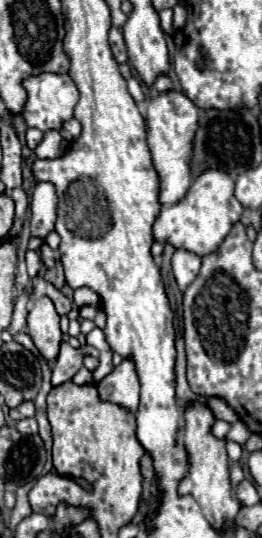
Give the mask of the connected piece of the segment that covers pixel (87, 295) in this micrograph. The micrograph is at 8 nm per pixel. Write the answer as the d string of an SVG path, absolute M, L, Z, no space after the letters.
M87 287L75 289L75 305L83 307L83 305L91 305L91 307L99 307L99 295Z

